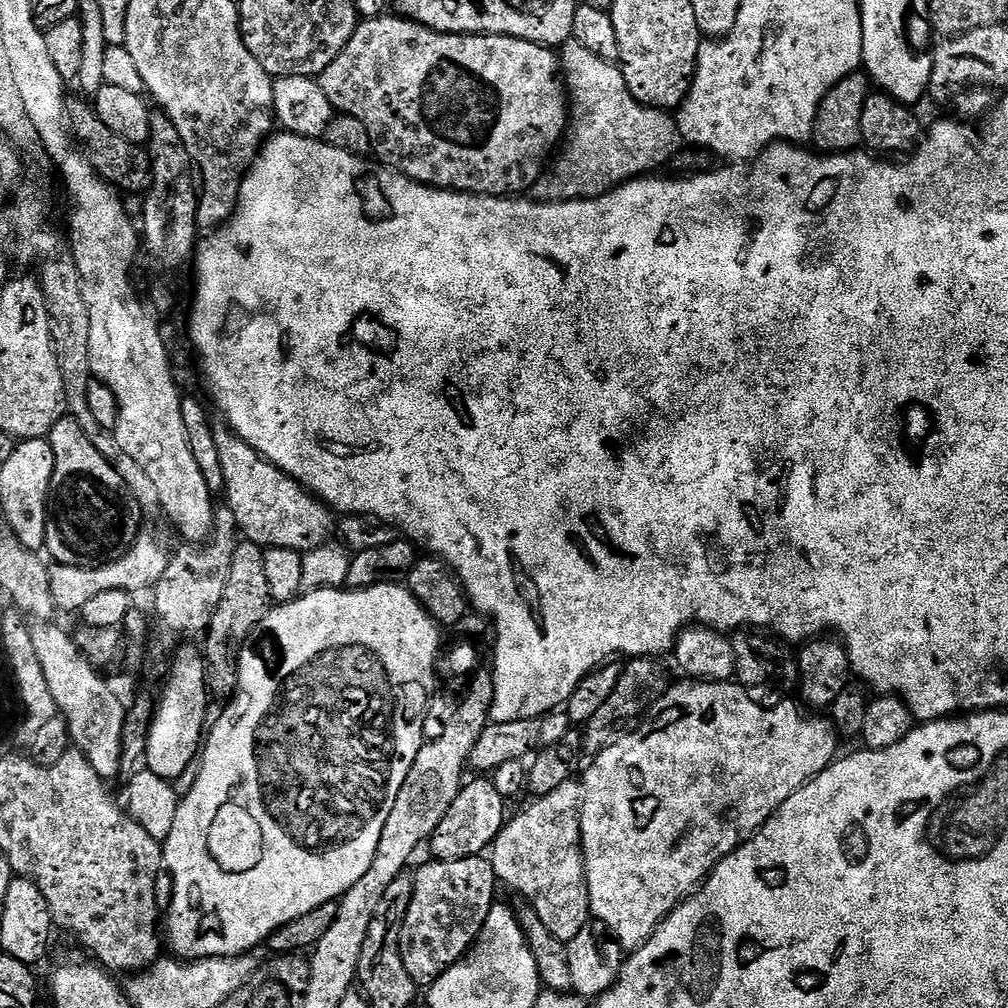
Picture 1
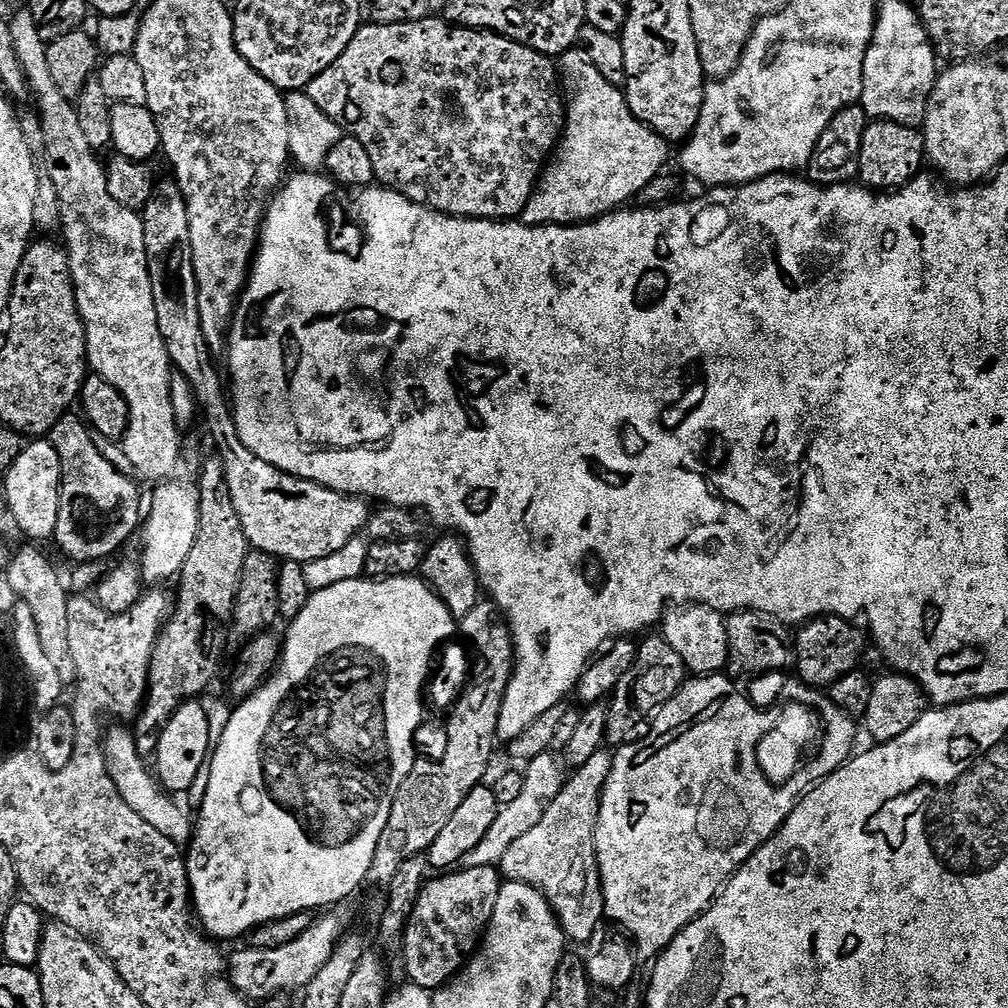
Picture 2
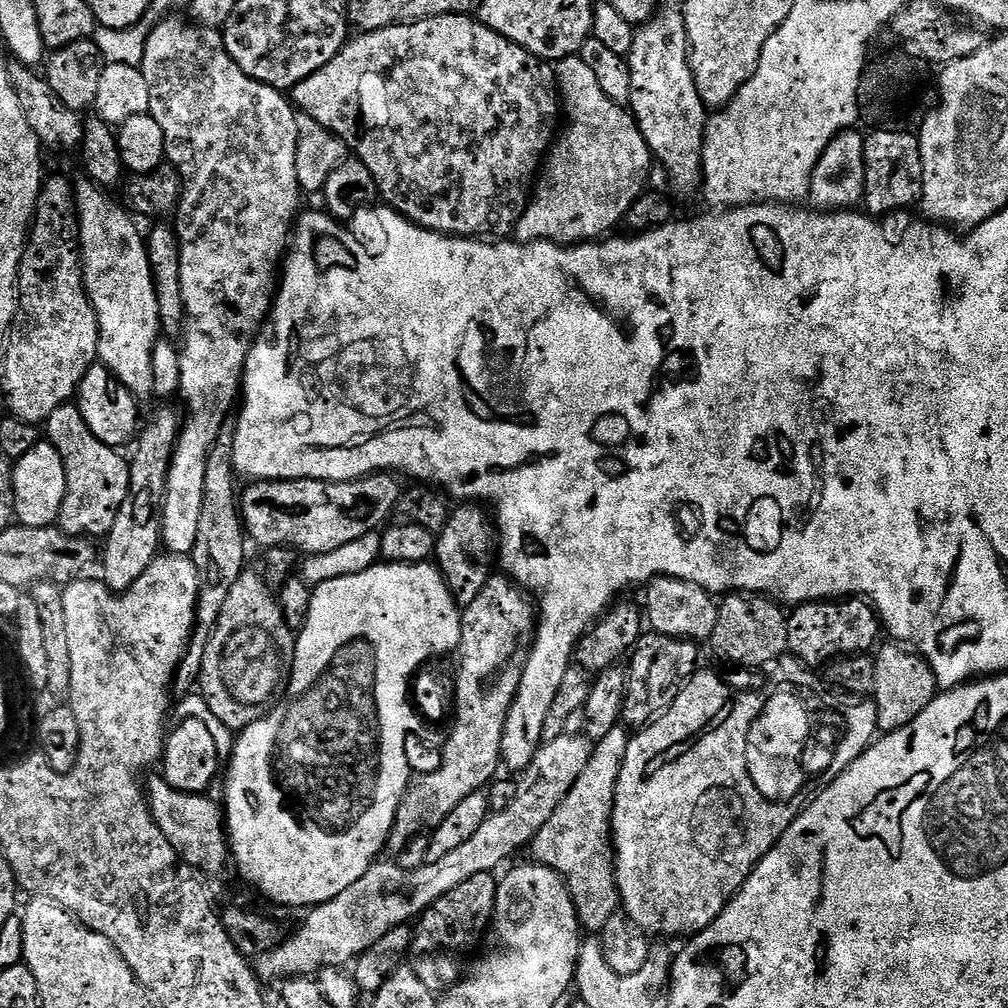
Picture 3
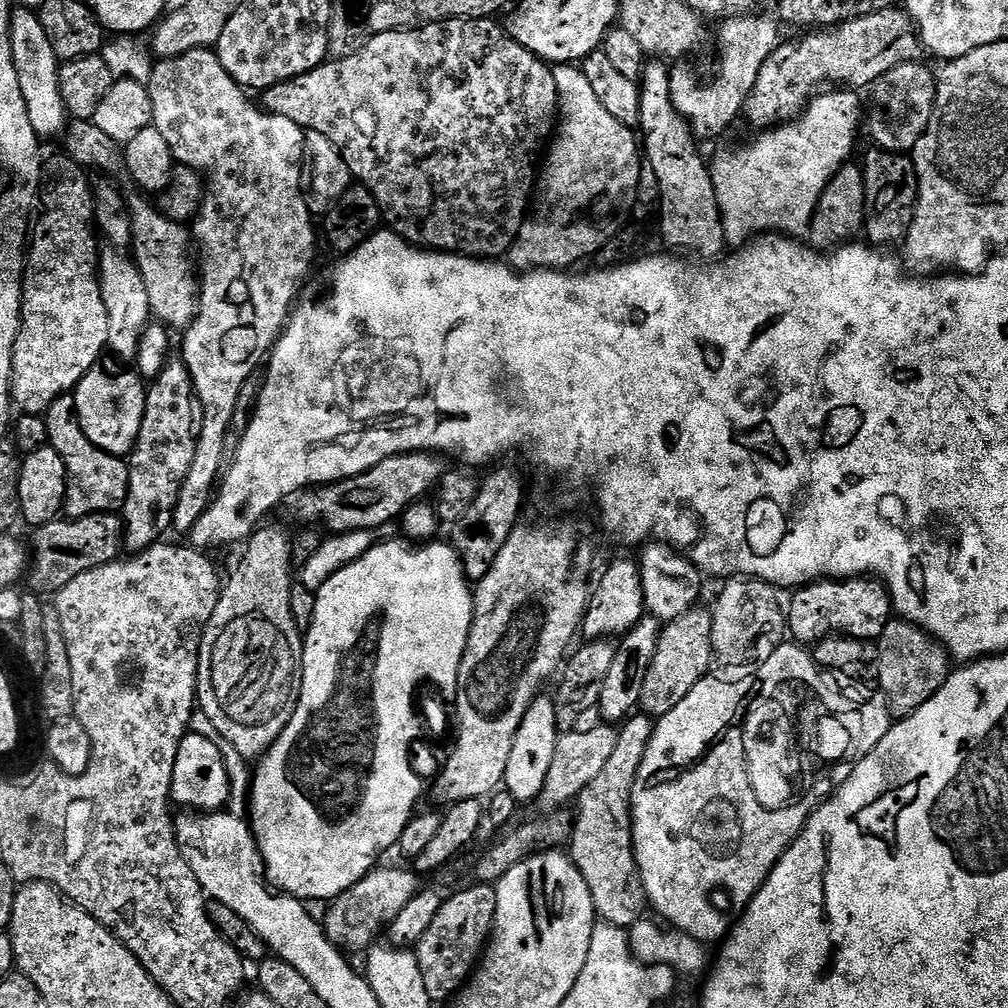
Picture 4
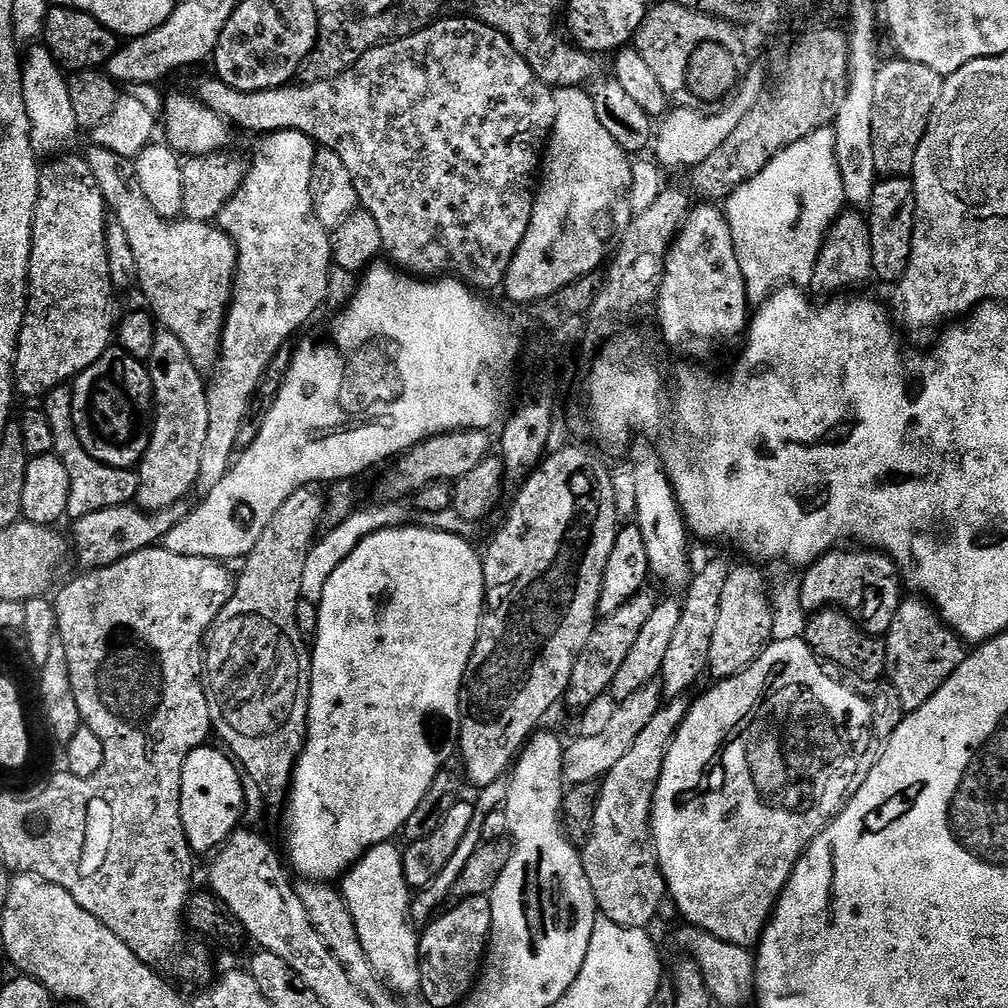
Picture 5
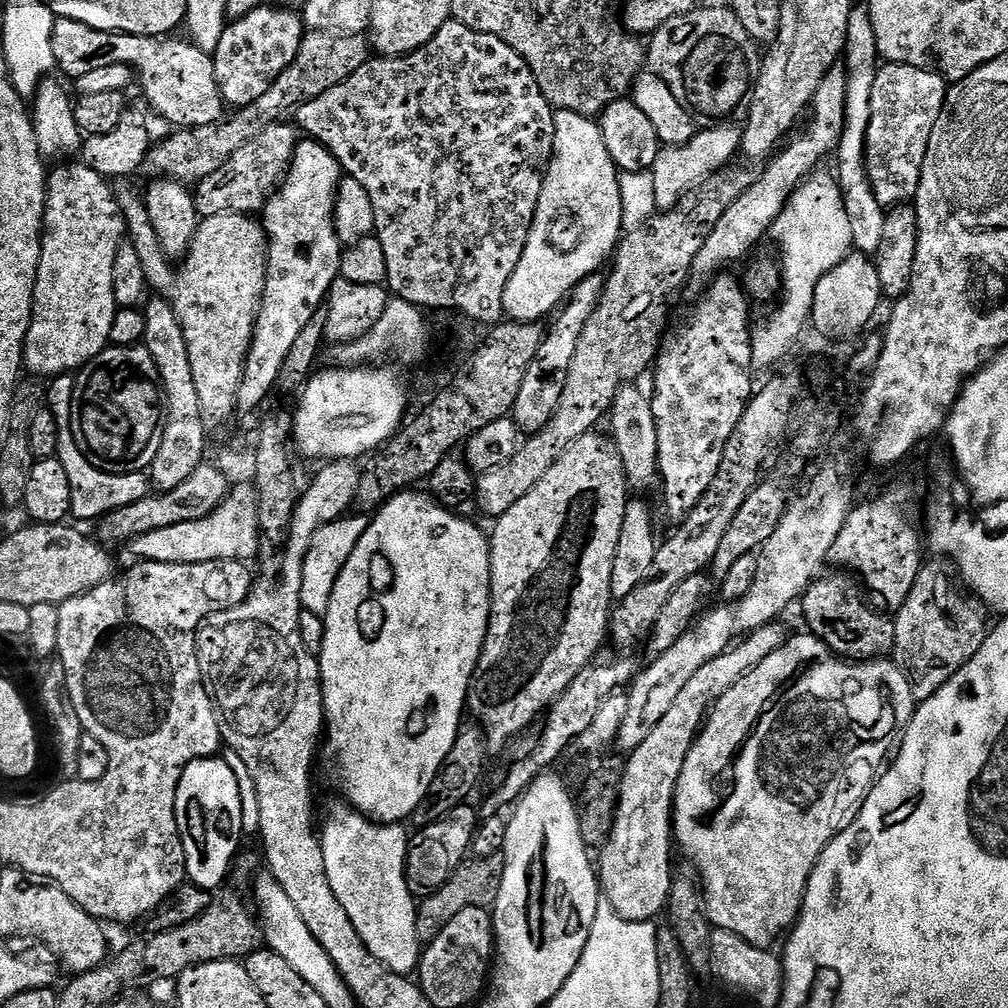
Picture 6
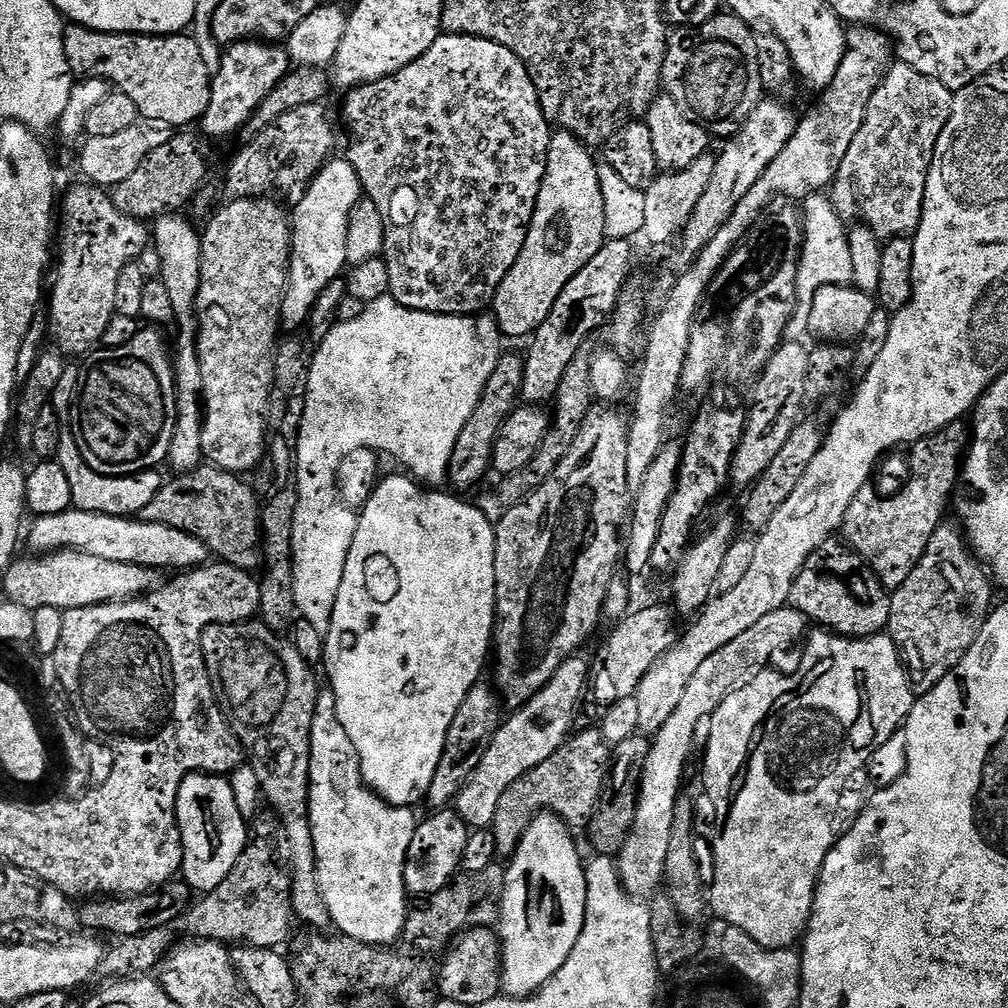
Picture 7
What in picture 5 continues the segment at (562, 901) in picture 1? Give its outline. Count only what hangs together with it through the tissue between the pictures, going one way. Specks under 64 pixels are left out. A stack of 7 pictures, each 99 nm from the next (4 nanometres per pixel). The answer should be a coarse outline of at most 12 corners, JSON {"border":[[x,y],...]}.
{"border":[[685,701],[661,706],[598,784],[582,844],[603,919],[666,900],[652,799]]}

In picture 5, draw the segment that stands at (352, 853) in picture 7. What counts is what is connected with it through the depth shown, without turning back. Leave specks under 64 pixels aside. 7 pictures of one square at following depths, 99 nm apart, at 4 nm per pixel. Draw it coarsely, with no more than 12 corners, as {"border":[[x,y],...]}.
{"border":[[395,843],[342,877],[342,895],[377,976],[420,992],[413,893]]}

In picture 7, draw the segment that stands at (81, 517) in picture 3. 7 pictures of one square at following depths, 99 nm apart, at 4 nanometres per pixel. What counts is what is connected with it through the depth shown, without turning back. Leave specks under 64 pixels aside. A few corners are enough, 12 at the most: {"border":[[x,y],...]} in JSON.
{"border":[[69,385],[51,407],[60,421],[54,460],[70,484],[72,508],[139,517],[166,482],[156,470],[98,474],[72,432]]}

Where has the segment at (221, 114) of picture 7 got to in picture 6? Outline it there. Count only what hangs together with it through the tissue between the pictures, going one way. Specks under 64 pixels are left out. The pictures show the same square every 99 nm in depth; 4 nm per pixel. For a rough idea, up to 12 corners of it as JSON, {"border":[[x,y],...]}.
{"border":[[303,15],[232,20],[211,55],[225,105],[262,98],[294,62]]}

